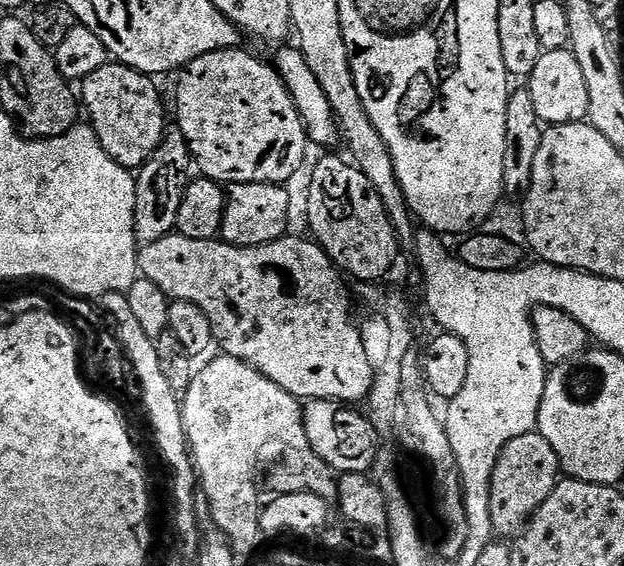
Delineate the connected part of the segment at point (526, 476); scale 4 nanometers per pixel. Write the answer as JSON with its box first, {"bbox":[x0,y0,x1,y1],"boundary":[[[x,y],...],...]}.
{"bbox":[489,431,561,538],"boundary":[[[539,431],[513,438],[513,442],[509,442],[501,450],[491,478],[489,510],[495,532],[503,538],[514,537],[539,509],[541,502],[545,502],[545,498],[553,494],[560,479],[561,469],[557,454]]]}

